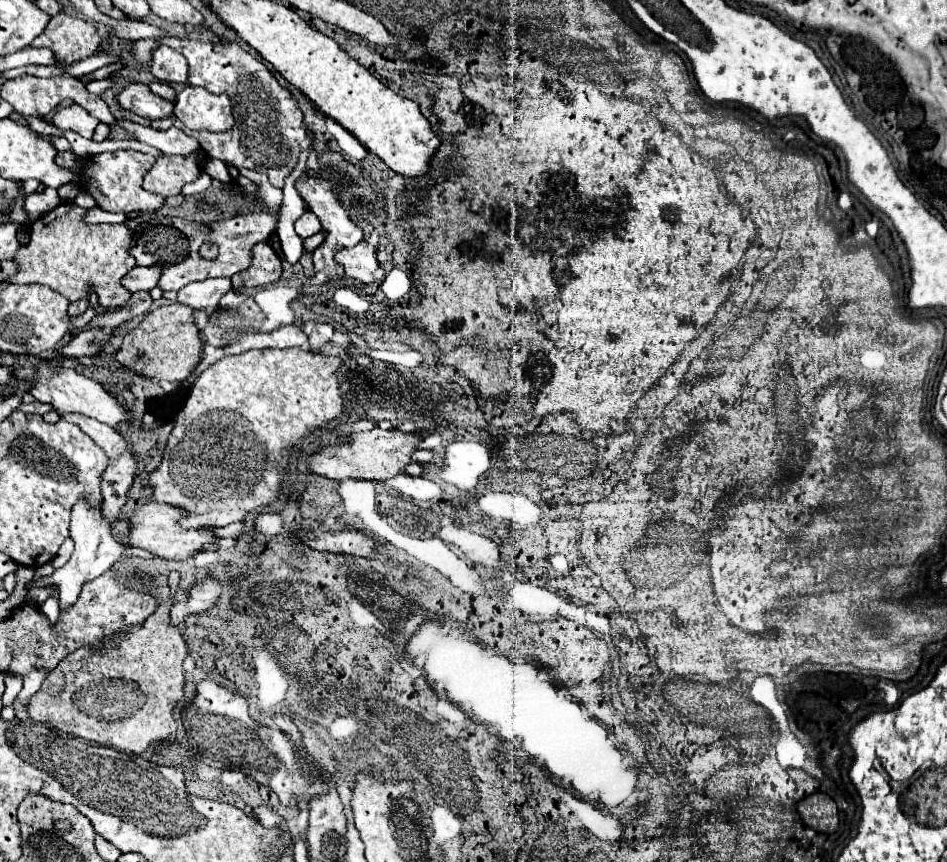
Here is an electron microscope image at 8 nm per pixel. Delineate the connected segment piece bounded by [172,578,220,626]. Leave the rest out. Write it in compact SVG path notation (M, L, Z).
M208 578L202 584L196 584L194 588L190 588L186 600L176 602L172 626L182 624L186 620L186 616L190 616L190 614L198 614L198 612L212 608L218 602L218 598L220 598L220 582L216 582L214 578Z

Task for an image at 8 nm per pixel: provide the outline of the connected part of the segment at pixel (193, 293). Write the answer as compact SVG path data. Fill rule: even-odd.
M212 278L204 282L194 282L184 286L178 292L178 302L188 304L196 310L200 308L216 308L220 298L232 288L230 278Z

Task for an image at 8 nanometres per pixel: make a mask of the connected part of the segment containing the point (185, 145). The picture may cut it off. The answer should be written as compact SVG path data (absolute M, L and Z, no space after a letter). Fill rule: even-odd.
M130 120L118 124L122 128L126 128L134 138L138 138L140 142L146 142L158 150L162 150L164 154L178 154L178 156L188 156L192 152L202 152L198 140L186 136L182 130L178 128L170 128L166 132L158 132L154 128L146 128L140 124L134 124Z

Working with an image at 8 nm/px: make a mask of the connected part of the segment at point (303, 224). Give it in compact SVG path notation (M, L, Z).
M306 210L304 216L296 220L294 230L300 238L308 238L308 236L312 236L312 234L316 234L321 230L321 224L315 214L312 214L310 210Z

